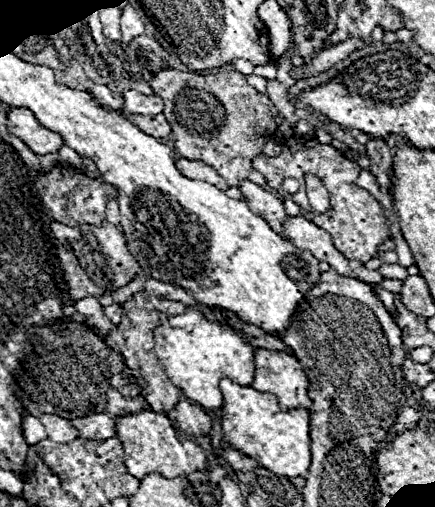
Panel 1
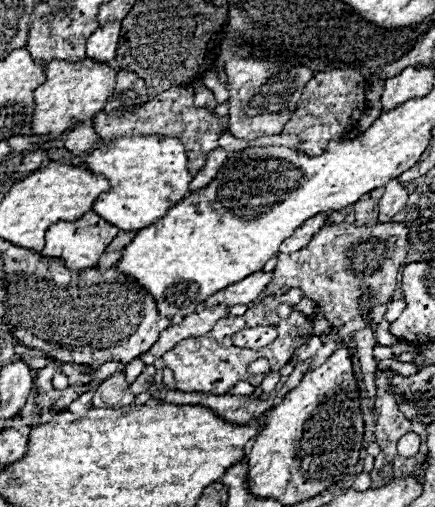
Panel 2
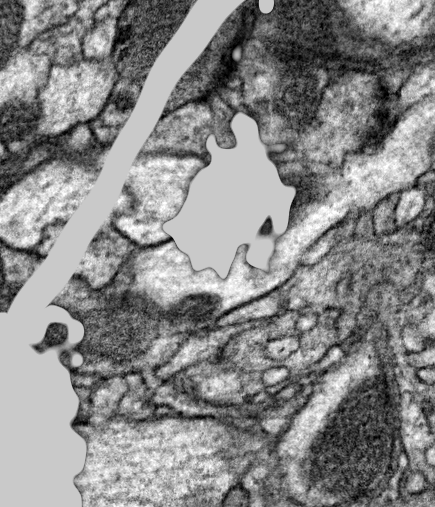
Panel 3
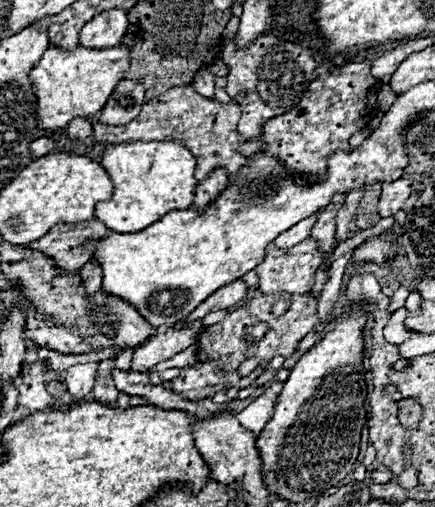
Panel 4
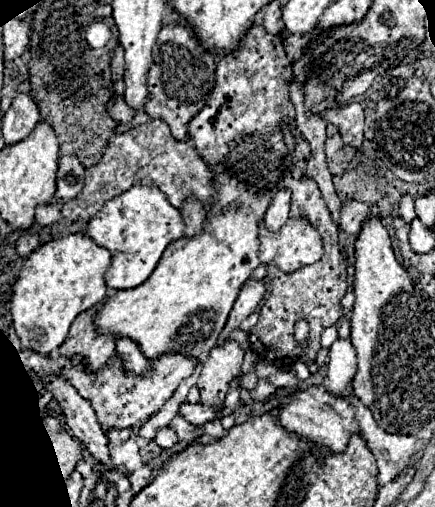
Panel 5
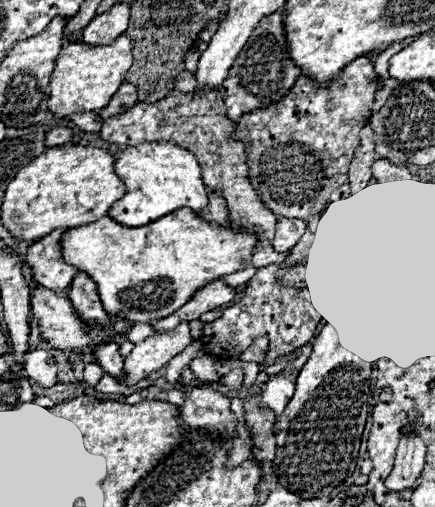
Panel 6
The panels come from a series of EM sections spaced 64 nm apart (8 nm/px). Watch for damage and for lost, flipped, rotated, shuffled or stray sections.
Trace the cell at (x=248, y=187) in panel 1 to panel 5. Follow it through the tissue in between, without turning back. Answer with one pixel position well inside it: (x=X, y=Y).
(x=253, y=292)

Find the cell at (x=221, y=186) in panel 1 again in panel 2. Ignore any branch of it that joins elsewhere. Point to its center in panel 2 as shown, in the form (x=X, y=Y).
(x=303, y=236)

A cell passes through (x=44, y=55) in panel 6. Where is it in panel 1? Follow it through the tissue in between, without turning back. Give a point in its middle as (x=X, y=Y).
(x=181, y=503)

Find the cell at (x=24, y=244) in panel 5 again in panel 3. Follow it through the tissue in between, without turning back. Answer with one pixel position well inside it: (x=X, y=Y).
(x=39, y=156)

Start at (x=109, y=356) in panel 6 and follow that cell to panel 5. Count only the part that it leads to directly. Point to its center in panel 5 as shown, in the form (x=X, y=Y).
(x=198, y=414)

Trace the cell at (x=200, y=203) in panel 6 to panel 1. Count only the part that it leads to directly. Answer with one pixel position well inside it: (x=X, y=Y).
(x=197, y=353)

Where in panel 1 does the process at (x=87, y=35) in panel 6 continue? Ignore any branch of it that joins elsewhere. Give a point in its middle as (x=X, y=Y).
(x=101, y=426)

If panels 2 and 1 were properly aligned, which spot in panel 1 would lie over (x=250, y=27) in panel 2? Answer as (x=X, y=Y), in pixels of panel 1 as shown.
(x=25, y=297)

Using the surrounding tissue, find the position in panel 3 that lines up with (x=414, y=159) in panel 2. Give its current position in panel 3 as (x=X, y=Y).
(x=429, y=164)

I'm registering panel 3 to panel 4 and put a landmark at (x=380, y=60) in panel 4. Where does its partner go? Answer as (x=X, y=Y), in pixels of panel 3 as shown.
(x=388, y=71)

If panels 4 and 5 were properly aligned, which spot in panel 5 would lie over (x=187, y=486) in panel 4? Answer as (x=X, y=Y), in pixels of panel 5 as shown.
(x=316, y=475)

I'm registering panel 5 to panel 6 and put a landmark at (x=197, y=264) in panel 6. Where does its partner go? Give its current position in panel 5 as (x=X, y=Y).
(x=211, y=285)

